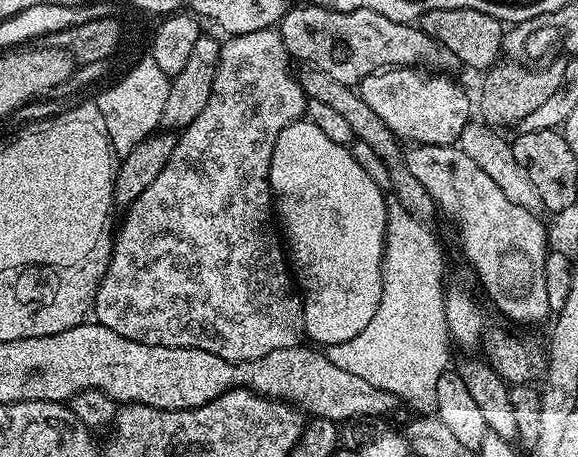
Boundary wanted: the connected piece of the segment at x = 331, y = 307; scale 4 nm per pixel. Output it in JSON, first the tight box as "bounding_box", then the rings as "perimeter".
{"bounding_box":[269,119,389,347],"perimeter":[[[302,119],[291,122],[287,127],[283,127],[283,131],[279,131],[279,139],[275,139],[275,151],[271,155],[269,190],[273,193],[275,217],[279,222],[279,232],[283,238],[284,248],[287,250],[287,260],[295,278],[295,285],[301,295],[305,335],[317,347],[338,345],[339,343],[347,343],[347,339],[355,339],[355,335],[359,335],[359,331],[363,331],[363,327],[367,327],[367,323],[371,323],[371,318],[379,307],[379,299],[383,291],[381,260],[385,257],[387,230],[389,228],[387,207],[385,206],[387,193],[384,188],[381,190],[377,186],[376,179],[353,158],[353,151],[352,148],[335,143],[332,139],[327,139],[327,135],[323,135],[323,131],[319,131],[319,127],[315,127],[315,123],[311,123],[308,119]]]}

